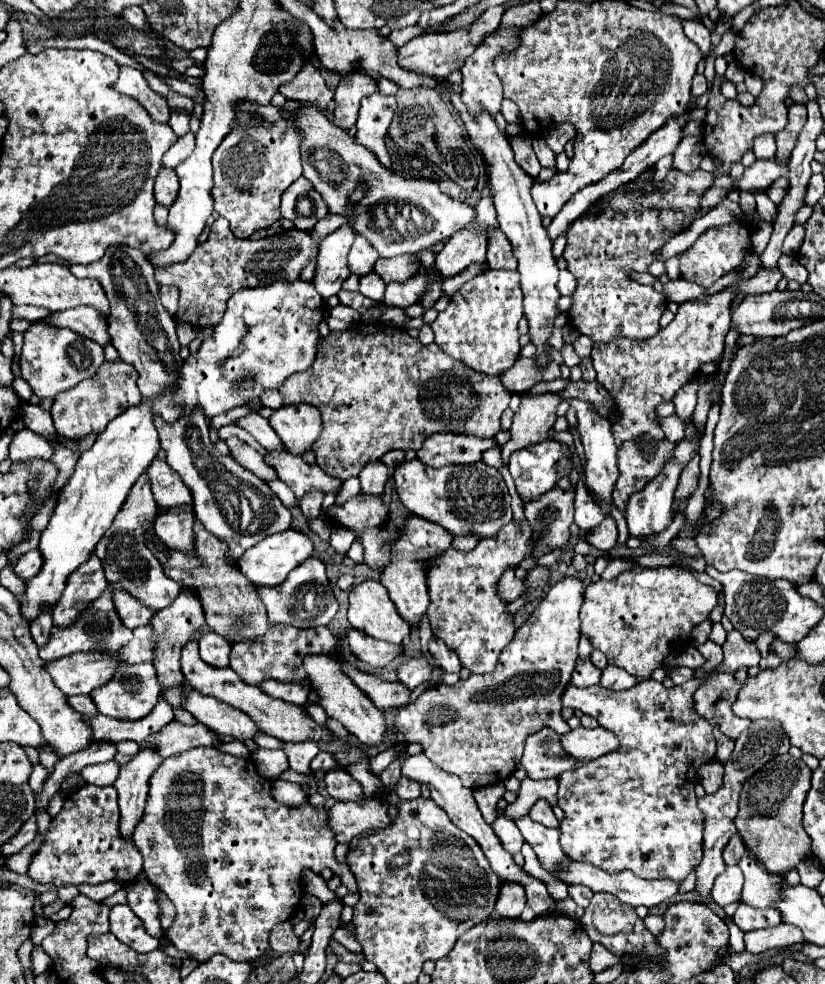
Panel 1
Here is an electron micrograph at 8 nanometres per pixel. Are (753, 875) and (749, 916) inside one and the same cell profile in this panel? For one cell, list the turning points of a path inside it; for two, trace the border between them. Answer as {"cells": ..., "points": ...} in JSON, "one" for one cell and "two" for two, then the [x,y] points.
{"cells":"two","points":[[740,901],[742,903],[747,903],[752,907],[757,907],[760,909],[765,909],[766,907],[772,906]]}

